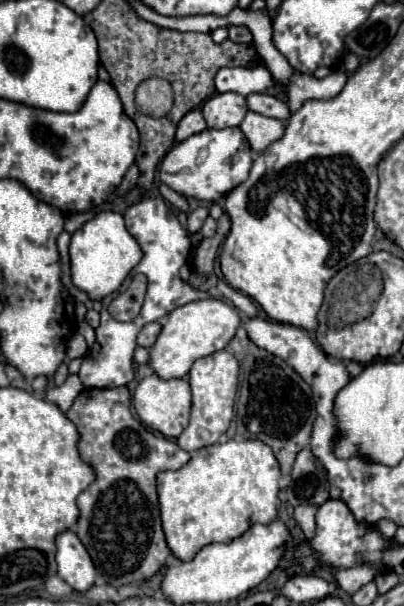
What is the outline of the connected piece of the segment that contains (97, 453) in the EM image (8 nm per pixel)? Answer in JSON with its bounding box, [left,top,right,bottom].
[67,387,191,587]

